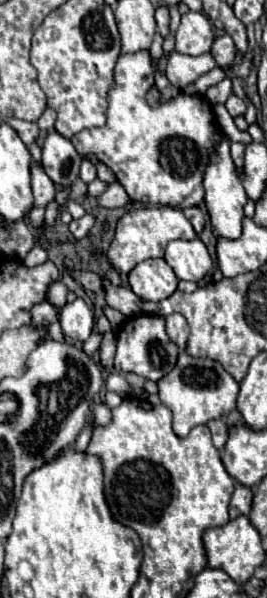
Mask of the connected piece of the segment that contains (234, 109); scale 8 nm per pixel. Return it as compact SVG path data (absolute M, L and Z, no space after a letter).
M231 94L229 98L227 98L227 102L225 102L225 108L227 108L227 112L235 118L235 116L241 116L241 114L245 114L245 102L241 100L241 98L237 98L235 94Z

